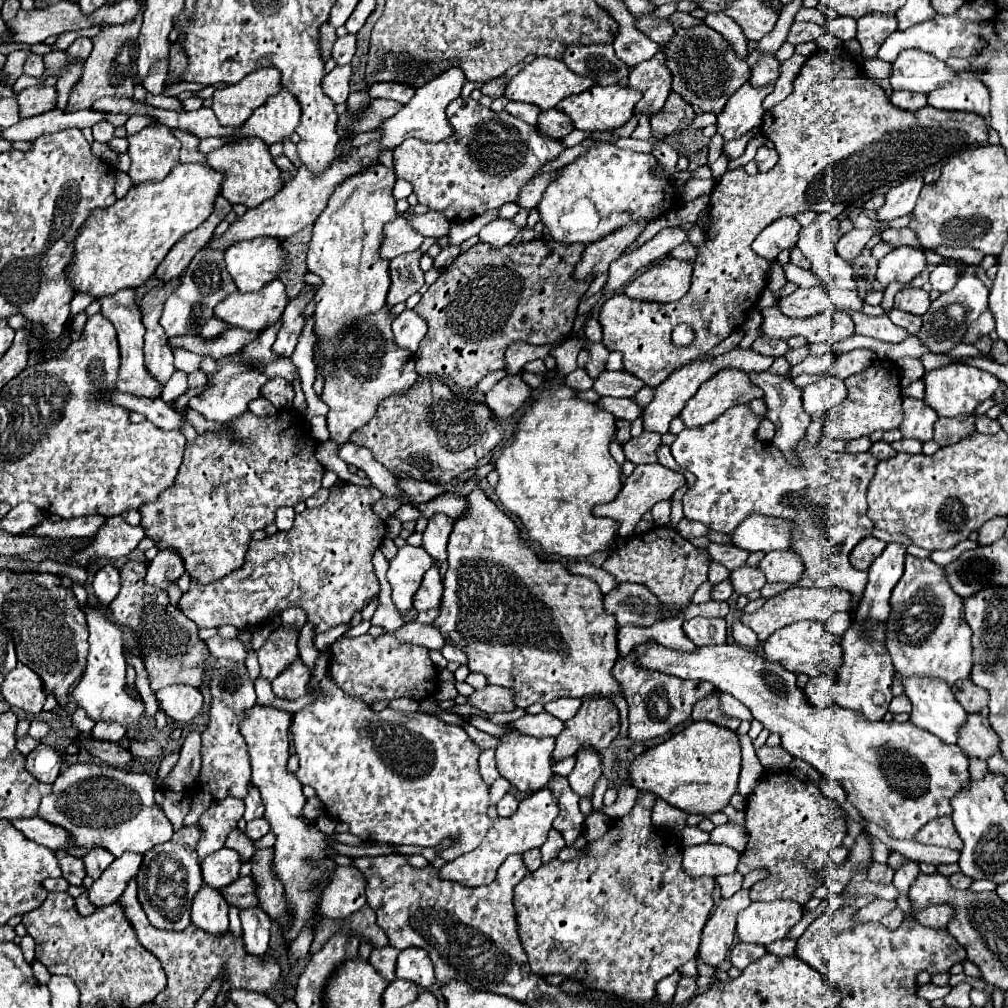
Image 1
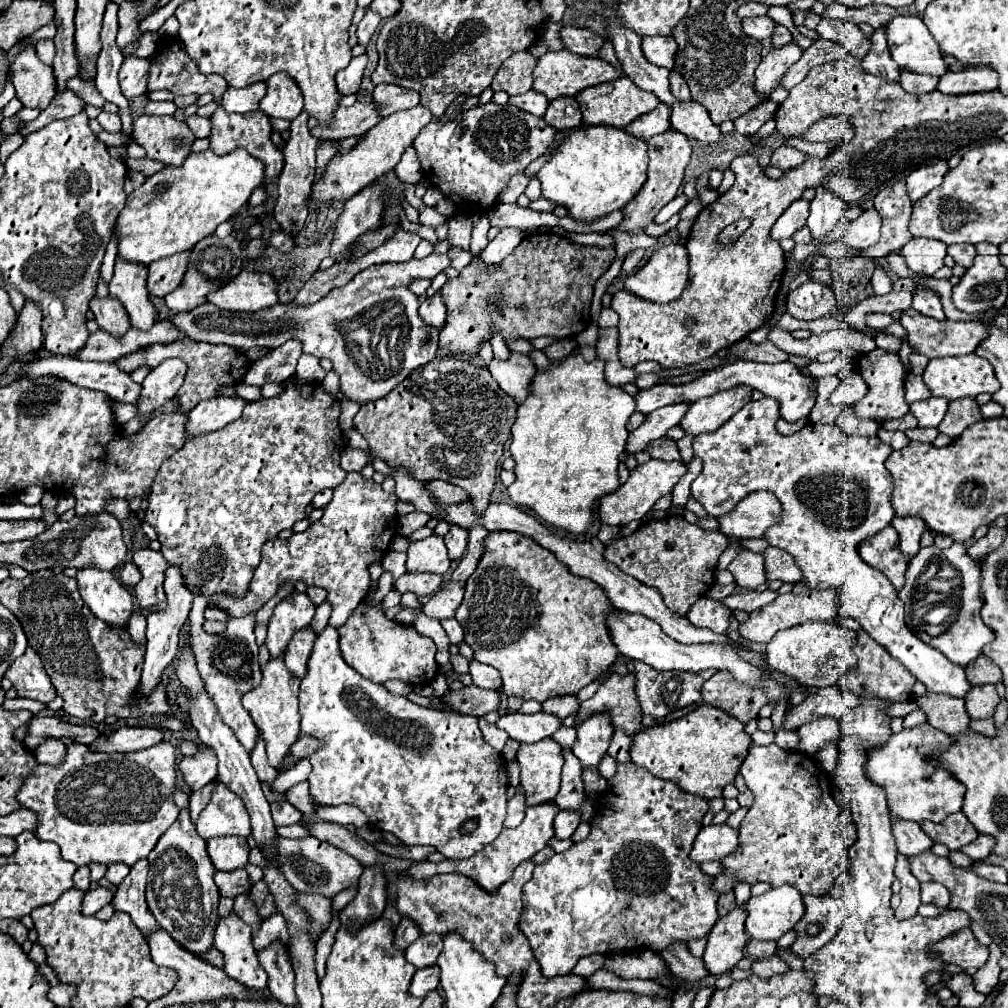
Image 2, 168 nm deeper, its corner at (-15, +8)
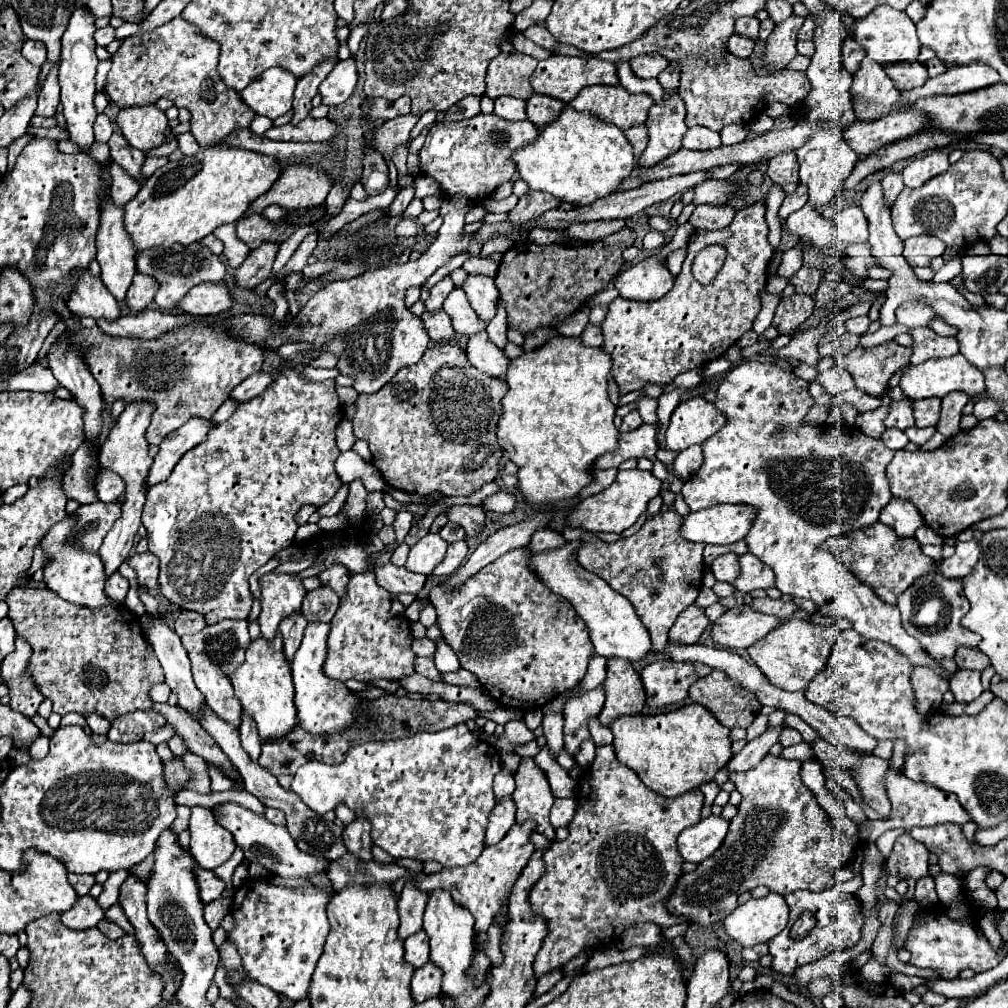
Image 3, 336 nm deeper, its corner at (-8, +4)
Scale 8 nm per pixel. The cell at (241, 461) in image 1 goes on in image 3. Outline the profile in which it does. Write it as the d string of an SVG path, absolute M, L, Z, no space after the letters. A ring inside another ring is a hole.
M287 367L259 397L239 405L227 421L215 425L207 441L191 449L165 483L149 489L143 525L147 527L149 551L159 557L159 591L169 603L201 613L207 625L249 617L249 577L279 551L293 545L295 513L303 505L321 507L341 487L333 467L341 453L335 443L335 429L341 419L335 381L309 381Z

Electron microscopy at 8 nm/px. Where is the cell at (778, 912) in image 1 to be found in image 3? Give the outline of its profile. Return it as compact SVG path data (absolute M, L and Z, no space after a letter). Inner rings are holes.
M769 893L761 899L749 899L731 911L725 921L725 933L743 947L767 943L771 937L785 929L789 907L779 893Z

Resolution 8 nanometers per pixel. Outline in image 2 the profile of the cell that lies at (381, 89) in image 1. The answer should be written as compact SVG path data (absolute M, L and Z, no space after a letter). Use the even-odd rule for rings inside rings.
M376 85L374 89L374 101L380 103L380 111L390 115L398 109L410 109L420 103L420 95L412 89L402 89L398 85Z

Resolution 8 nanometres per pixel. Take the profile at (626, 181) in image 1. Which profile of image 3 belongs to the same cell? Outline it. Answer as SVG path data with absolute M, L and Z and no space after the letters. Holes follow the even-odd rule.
M565 105L557 121L539 127L533 143L513 151L513 161L521 179L535 191L547 191L559 199L575 205L589 205L599 197L611 195L617 183L633 171L633 147L623 131L613 123L605 123L593 113L581 113Z

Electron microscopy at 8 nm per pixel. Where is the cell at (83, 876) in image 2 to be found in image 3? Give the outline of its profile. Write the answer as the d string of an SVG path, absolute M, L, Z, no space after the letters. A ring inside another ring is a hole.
M69 875L71 885L79 891L79 895L87 895L89 889L95 885L95 875Z

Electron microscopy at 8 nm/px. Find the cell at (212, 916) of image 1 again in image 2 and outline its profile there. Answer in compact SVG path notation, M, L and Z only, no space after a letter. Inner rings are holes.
M234 911L220 917L214 933L214 945L224 953L226 975L254 991L264 991L268 987L268 975L258 963L252 947L252 931Z

